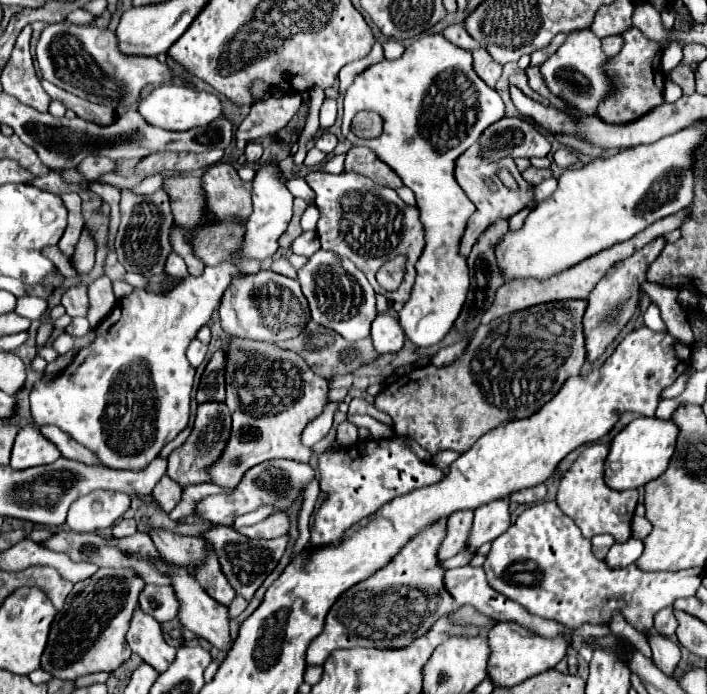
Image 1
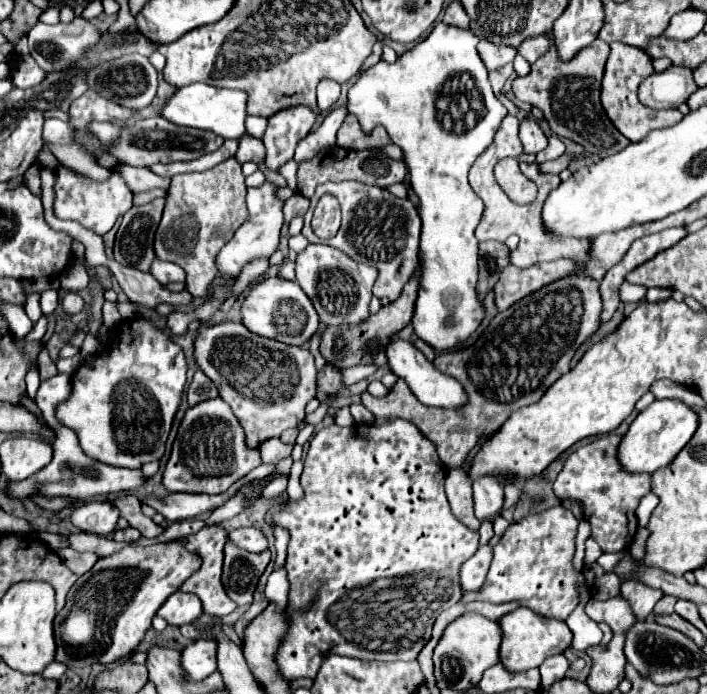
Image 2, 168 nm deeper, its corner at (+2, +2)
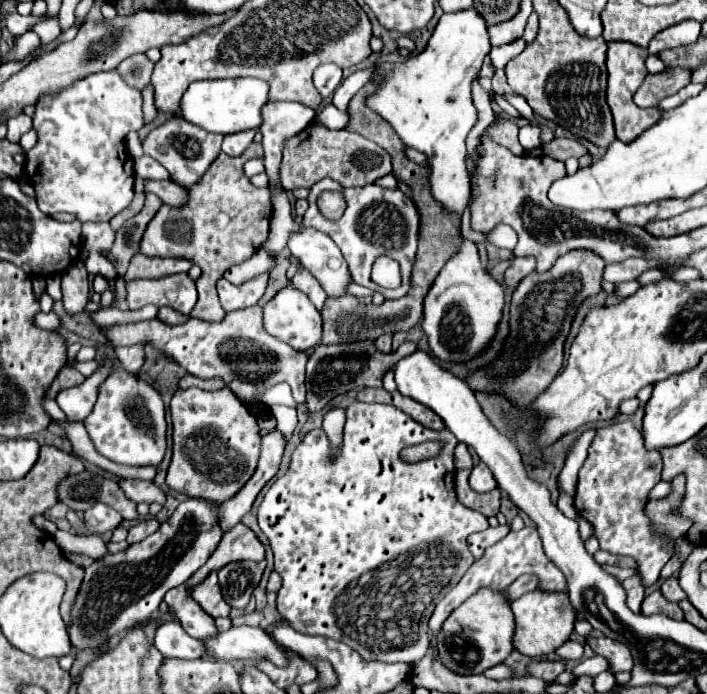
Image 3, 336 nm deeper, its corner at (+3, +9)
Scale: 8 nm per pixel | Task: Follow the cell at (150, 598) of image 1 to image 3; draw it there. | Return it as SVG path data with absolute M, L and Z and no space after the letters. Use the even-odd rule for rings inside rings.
M186 585L168 591L164 601L168 603L168 607L178 617L178 621L182 623L184 631L188 631L190 637L202 639L208 637L210 633L218 633L214 627L214 619L208 613L204 613L202 607L188 595Z

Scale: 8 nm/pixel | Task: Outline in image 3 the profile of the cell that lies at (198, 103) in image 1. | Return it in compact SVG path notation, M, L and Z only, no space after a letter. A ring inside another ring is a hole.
M244 77L244 79L218 79L218 81L194 81L180 101L180 113L186 121L220 135L230 135L260 125L260 109L266 103L266 83Z

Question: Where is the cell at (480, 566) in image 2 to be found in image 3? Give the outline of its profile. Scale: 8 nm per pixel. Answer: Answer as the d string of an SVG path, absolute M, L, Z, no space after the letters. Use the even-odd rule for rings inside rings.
M498 525L498 527L488 527L486 531L480 531L480 533L472 533L468 537L468 549L474 555L474 559L480 559L484 555L486 547L500 541L508 531L510 531L508 525Z

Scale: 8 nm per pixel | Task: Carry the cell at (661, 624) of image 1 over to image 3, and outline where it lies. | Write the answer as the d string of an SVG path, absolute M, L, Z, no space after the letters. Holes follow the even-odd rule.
M676 577L666 579L666 581L662 583L660 591L662 591L662 595L664 595L668 601L672 601L672 603L678 603L678 601L682 601L682 599L686 597L686 593L684 593L682 587L678 585L678 579L676 579Z

